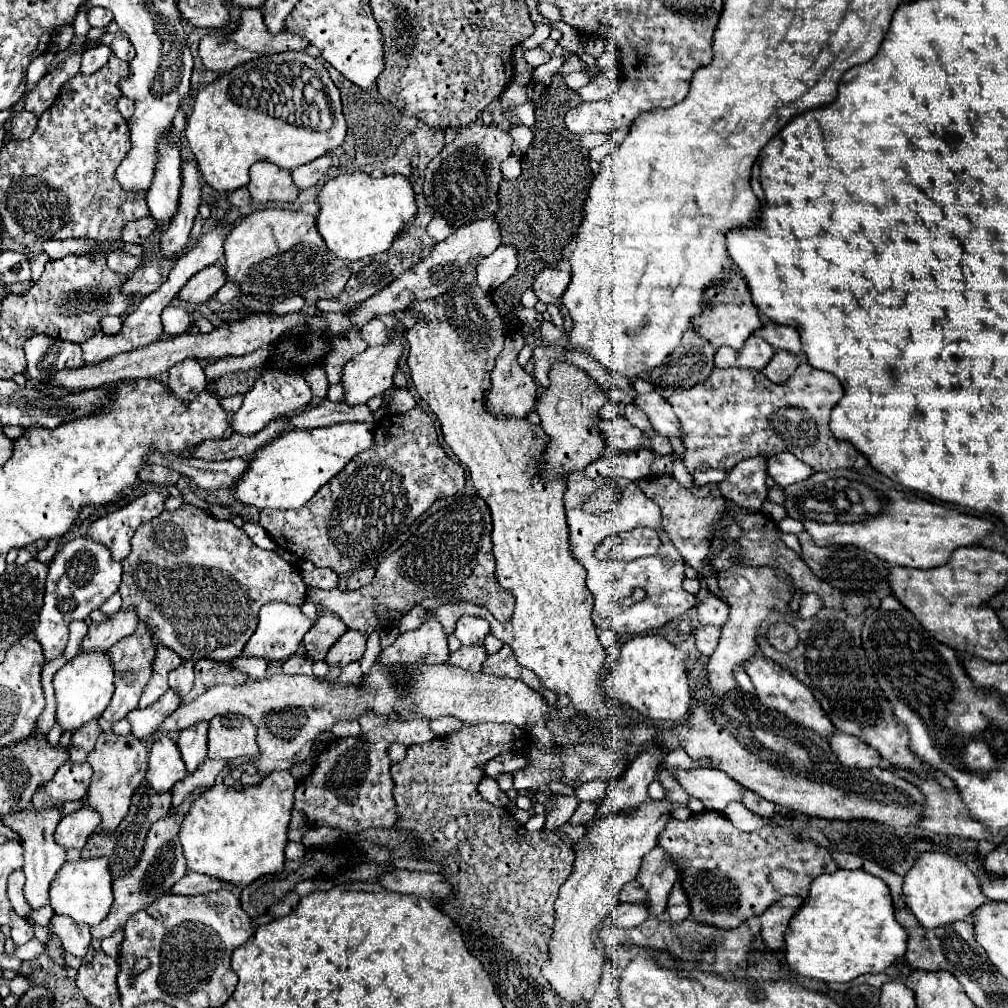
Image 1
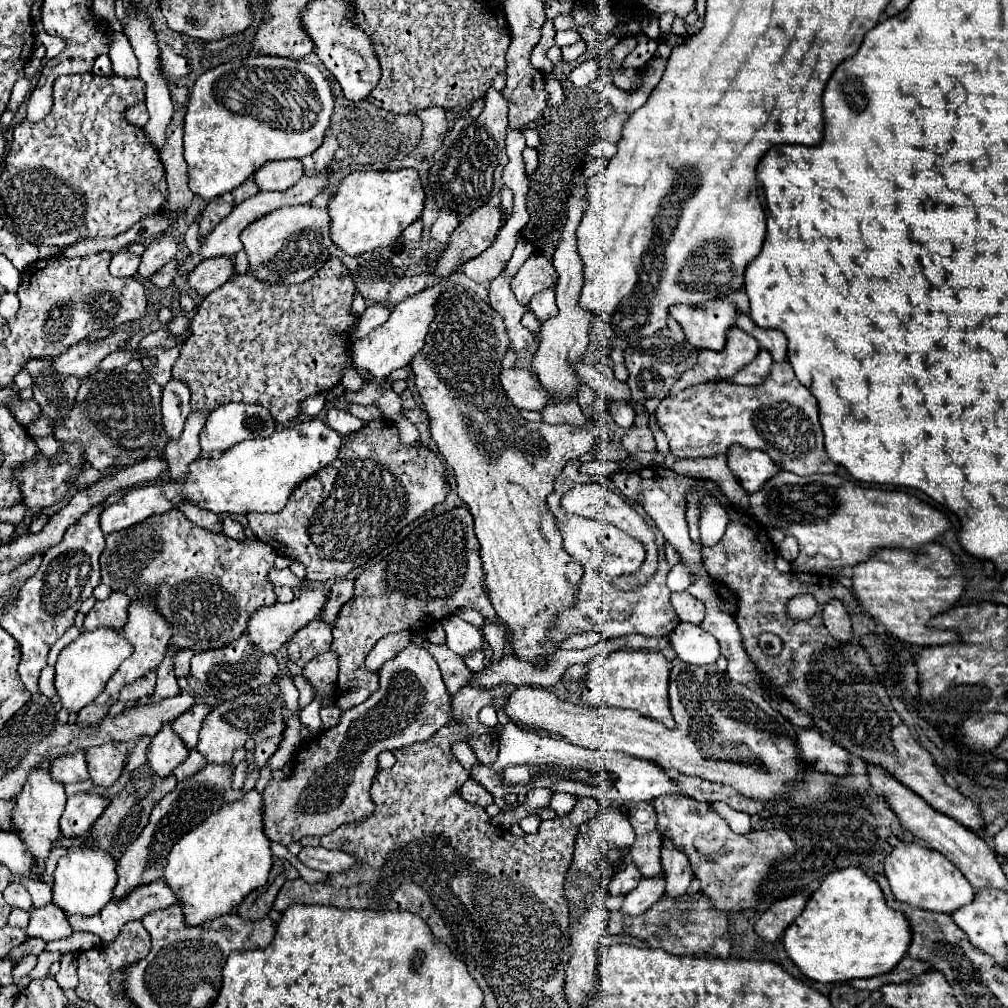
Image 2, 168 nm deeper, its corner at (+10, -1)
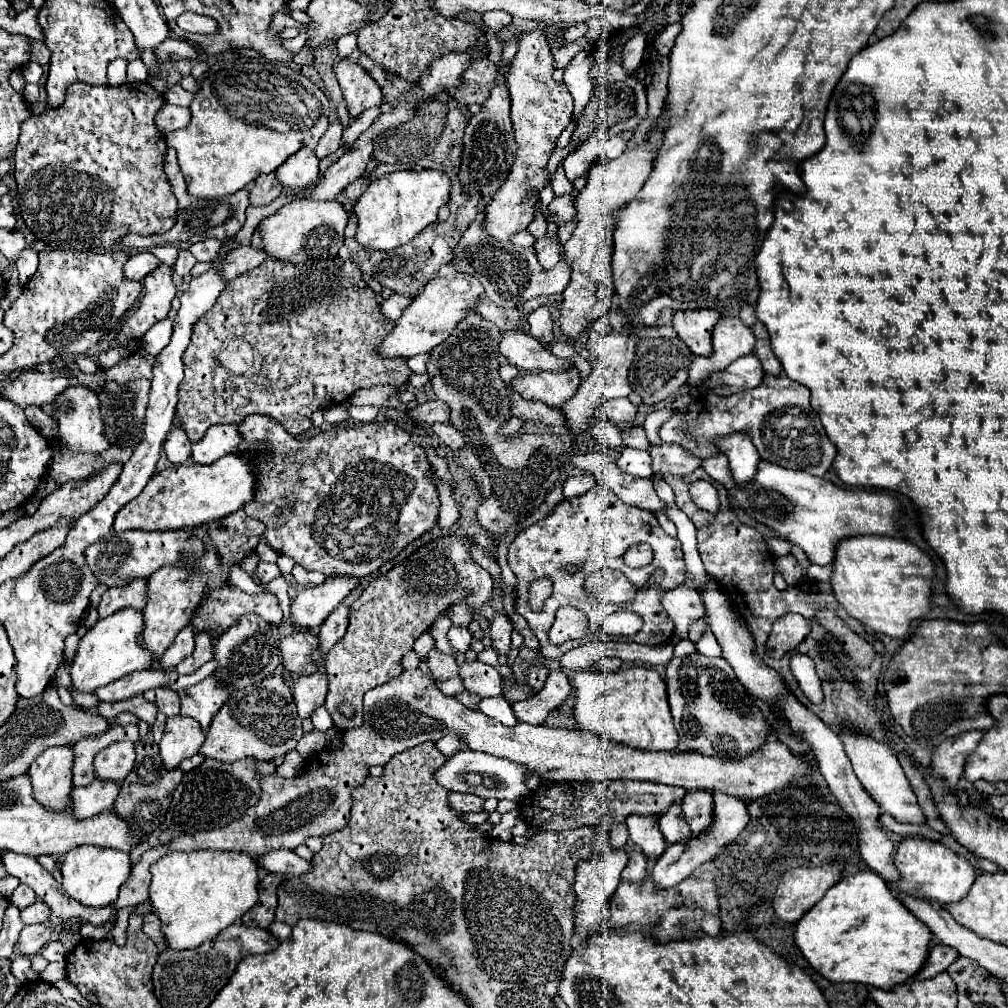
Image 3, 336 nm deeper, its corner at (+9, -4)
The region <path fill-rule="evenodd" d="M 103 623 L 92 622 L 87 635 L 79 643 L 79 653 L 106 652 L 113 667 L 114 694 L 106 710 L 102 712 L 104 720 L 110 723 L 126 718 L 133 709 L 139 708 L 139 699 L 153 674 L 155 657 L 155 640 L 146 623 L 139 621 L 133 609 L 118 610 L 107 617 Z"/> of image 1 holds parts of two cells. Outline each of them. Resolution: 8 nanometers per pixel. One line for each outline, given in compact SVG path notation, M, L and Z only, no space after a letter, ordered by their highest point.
M133 609L118 610L103 623L92 622L87 635L79 643L79 653L108 651L115 643L129 637L136 630L139 620Z
M139 621L136 630L129 637L118 641L106 652L108 660L113 667L114 694L106 710L102 712L104 720L110 723L126 718L133 709L139 708L139 699L153 674L153 659L155 657L155 640L153 633L148 629L146 623Z

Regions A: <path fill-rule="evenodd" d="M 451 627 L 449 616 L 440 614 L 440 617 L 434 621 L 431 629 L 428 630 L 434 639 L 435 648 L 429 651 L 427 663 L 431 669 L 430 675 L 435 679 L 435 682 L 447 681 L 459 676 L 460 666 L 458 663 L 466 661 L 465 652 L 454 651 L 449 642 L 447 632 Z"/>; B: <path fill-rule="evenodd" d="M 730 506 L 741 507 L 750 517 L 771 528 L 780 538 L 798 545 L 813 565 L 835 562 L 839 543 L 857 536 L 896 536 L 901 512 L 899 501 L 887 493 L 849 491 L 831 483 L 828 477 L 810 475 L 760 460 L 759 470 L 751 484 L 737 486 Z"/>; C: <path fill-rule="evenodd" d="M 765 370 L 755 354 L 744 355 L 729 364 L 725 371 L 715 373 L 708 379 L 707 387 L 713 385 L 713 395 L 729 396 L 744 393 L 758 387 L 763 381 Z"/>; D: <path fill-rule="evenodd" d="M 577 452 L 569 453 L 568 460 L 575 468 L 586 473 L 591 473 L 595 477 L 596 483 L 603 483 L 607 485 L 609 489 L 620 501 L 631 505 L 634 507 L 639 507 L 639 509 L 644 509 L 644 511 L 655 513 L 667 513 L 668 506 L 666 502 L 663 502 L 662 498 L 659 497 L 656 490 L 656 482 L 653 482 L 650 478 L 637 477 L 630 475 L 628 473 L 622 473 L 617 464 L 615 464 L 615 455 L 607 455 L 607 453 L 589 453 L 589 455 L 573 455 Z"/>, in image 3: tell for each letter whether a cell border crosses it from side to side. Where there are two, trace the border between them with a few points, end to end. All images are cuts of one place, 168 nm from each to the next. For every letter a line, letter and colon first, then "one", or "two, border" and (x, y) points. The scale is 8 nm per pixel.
A: two, border (435, 648), (449, 653), (457, 663)
B: one
C: one
D: one

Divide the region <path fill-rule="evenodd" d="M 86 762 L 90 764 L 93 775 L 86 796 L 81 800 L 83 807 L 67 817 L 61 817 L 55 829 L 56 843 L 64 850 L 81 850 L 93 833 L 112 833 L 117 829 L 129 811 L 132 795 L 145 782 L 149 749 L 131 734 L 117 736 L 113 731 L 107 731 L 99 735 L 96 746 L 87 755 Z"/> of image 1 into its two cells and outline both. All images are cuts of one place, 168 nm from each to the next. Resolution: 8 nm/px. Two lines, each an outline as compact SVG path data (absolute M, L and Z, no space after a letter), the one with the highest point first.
M107 731L99 735L86 762L90 764L93 775L86 796L81 801L83 806L90 807L100 815L99 831L112 833L127 815L132 795L145 782L149 749L131 734L117 736L113 731Z
M83 806L71 815L61 817L54 833L56 843L64 850L81 850L88 838L99 831L100 822L100 815L95 810Z

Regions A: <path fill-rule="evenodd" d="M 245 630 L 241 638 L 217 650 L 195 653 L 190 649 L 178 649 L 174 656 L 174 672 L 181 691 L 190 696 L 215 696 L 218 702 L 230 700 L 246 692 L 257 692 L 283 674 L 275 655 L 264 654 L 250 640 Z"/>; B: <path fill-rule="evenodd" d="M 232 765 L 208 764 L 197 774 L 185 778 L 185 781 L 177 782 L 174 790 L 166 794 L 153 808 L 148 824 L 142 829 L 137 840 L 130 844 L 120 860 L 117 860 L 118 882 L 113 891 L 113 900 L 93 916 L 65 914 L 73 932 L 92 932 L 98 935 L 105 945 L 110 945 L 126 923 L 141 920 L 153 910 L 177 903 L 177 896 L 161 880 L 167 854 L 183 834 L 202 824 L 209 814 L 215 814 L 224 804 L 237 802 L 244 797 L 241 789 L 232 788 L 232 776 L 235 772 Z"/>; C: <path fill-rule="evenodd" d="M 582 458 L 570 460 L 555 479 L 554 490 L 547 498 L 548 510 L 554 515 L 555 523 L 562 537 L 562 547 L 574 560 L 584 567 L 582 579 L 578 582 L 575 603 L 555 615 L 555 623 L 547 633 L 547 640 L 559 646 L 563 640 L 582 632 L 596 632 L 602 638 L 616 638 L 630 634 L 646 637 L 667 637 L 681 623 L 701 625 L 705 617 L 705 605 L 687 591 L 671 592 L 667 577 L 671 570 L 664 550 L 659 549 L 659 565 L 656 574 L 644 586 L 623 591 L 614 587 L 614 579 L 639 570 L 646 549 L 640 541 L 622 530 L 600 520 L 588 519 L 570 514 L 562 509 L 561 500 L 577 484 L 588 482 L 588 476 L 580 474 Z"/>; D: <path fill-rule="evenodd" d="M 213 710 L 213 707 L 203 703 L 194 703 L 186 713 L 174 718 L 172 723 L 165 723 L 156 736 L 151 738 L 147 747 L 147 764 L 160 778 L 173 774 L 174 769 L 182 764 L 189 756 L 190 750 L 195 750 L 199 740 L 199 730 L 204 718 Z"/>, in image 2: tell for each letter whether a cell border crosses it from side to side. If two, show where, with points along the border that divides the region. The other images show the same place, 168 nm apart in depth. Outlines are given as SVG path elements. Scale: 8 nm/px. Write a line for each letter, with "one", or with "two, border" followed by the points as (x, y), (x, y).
A: two, border (195, 653), (190, 658), (189, 672), (184, 676), (177, 677)
B: two, border (160, 879), (150, 881), (144, 885), (138, 885), (122, 897), (113, 899)
C: two, border (671, 592), (669, 604), (681, 622)
D: two, border (171, 723), (173, 731), (190, 749)

